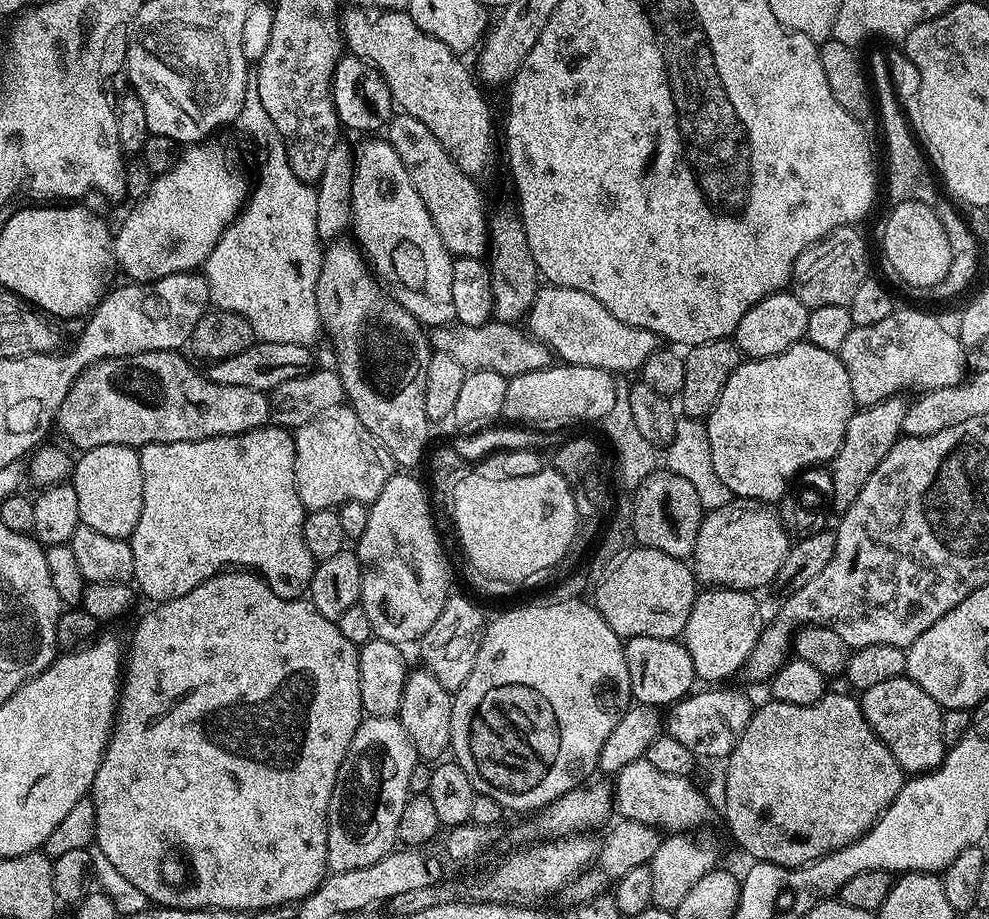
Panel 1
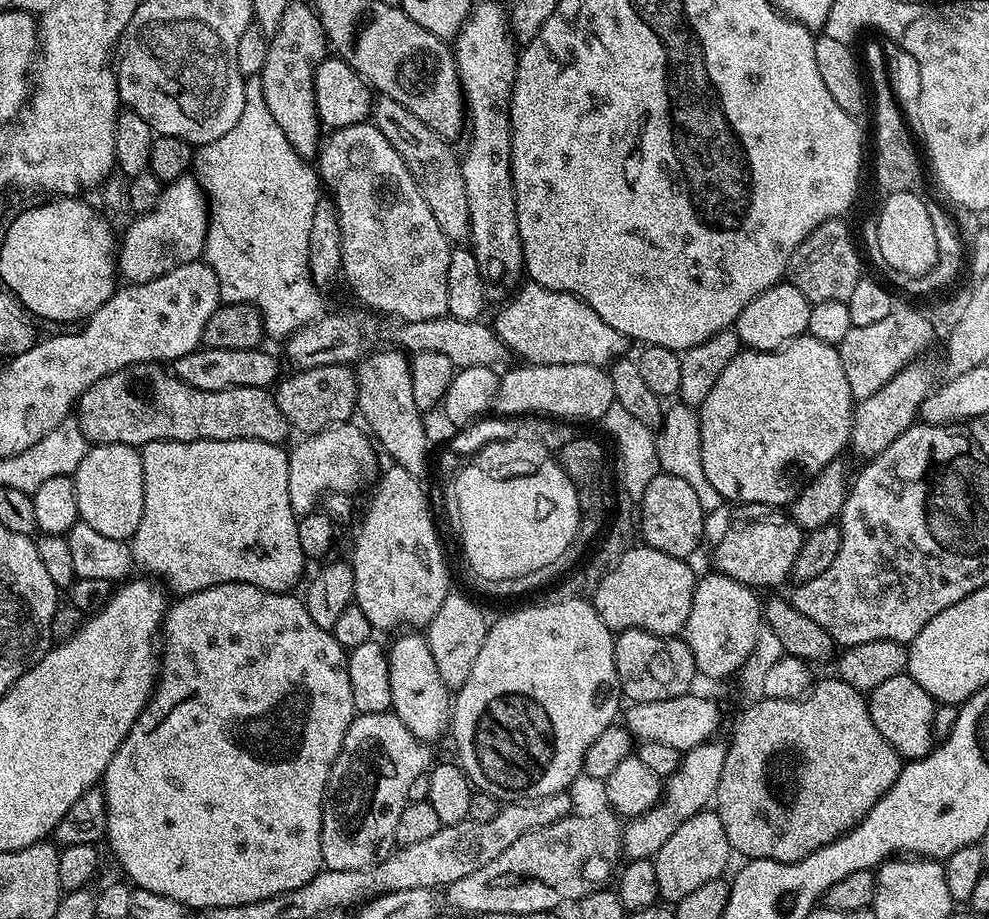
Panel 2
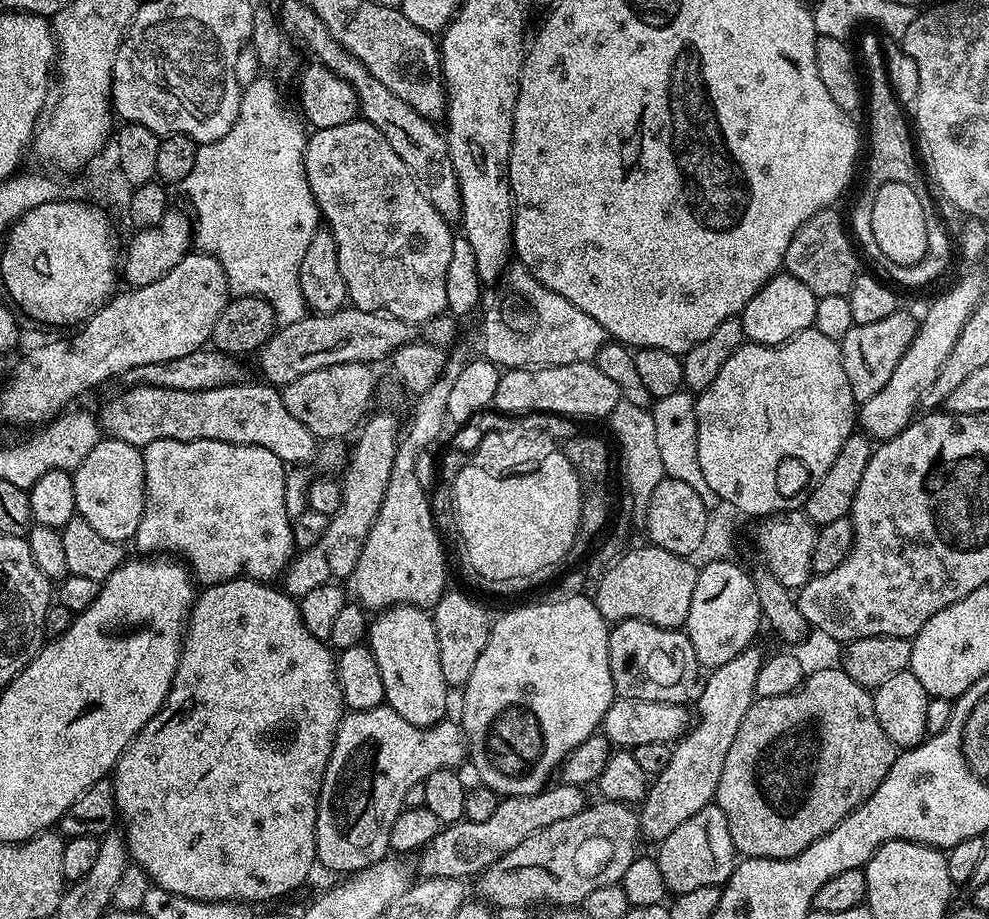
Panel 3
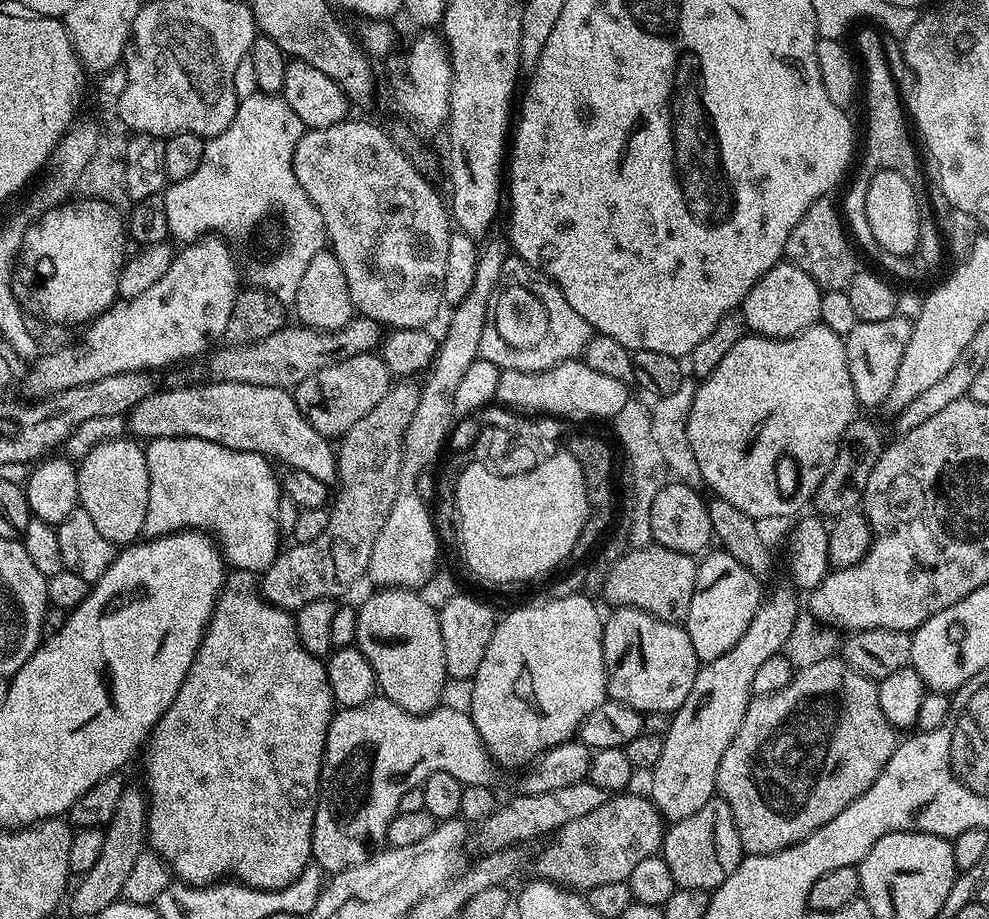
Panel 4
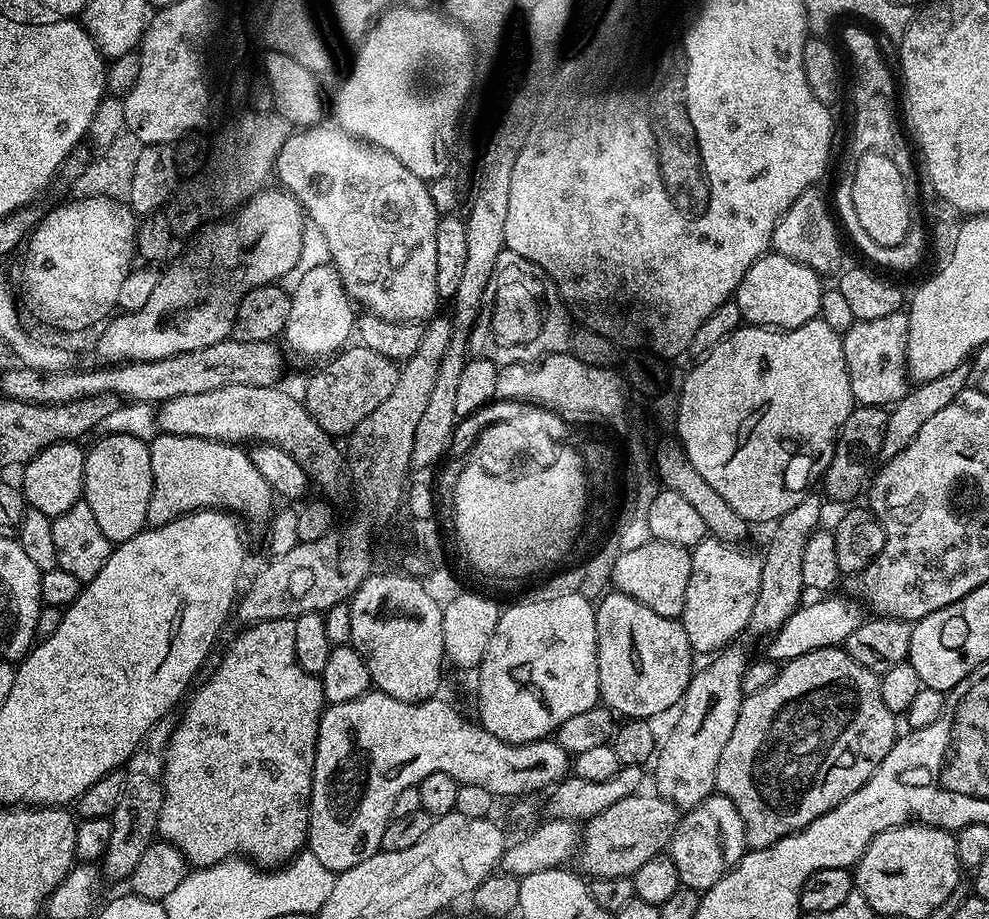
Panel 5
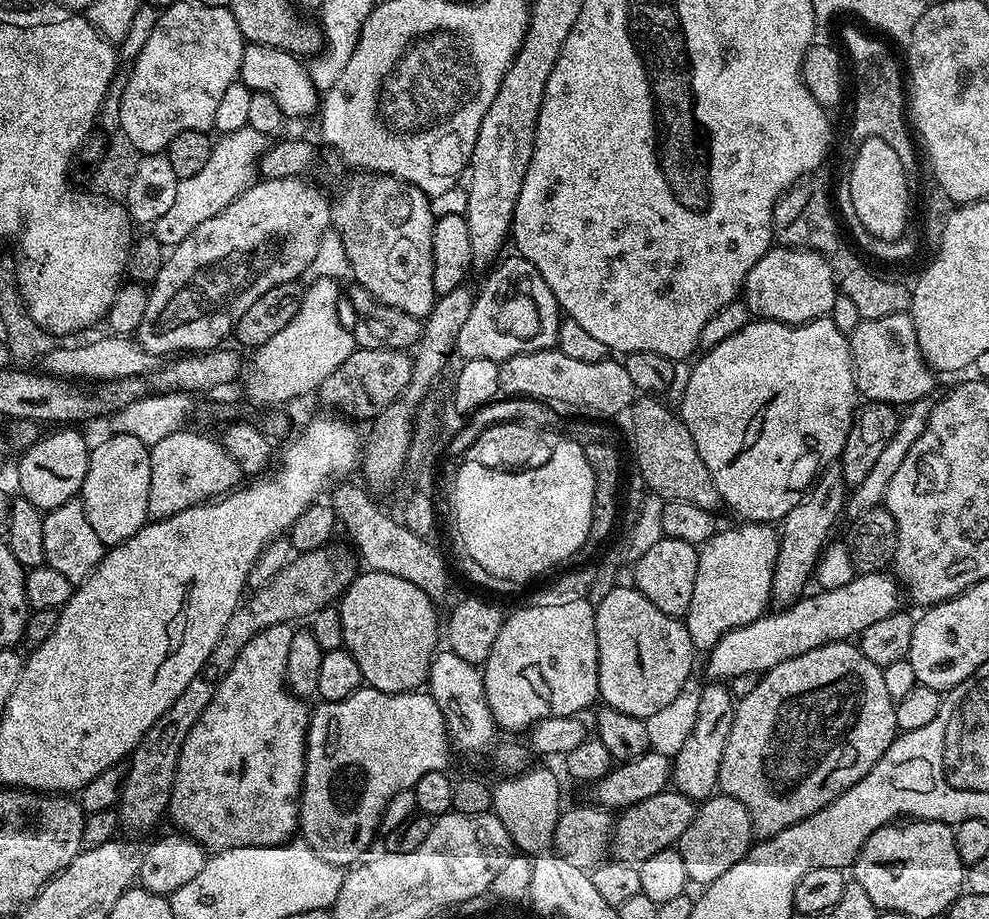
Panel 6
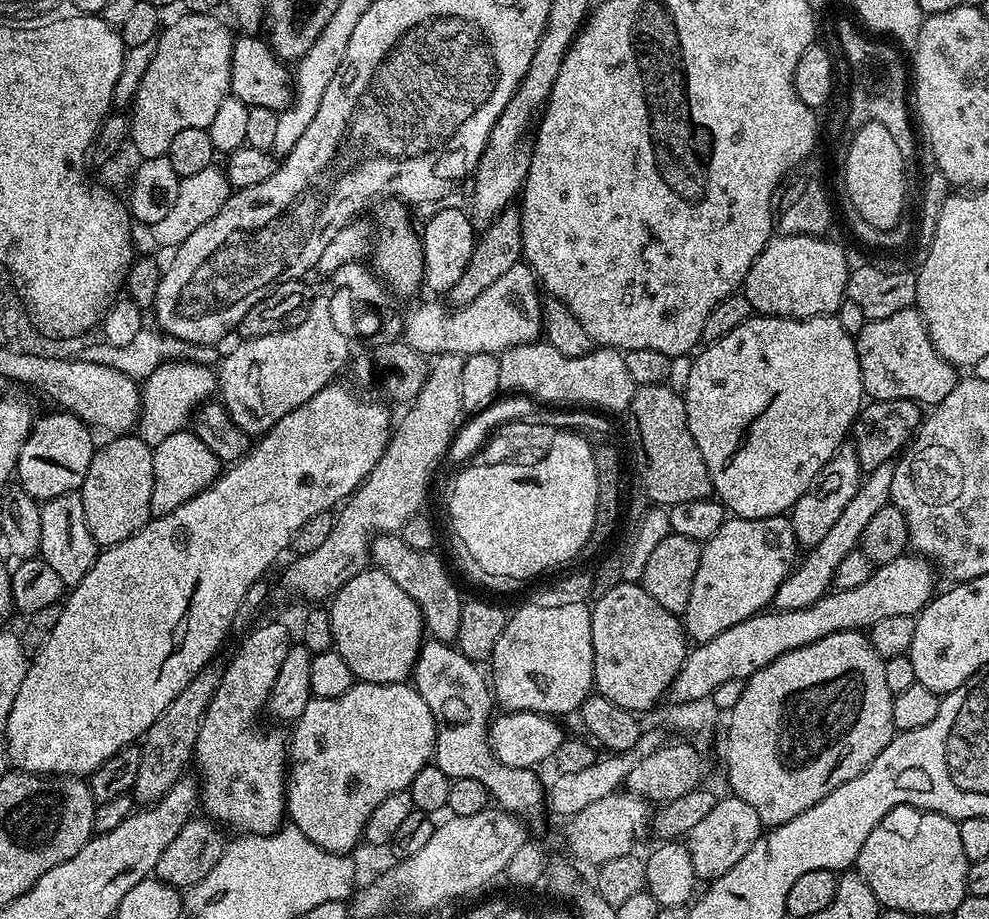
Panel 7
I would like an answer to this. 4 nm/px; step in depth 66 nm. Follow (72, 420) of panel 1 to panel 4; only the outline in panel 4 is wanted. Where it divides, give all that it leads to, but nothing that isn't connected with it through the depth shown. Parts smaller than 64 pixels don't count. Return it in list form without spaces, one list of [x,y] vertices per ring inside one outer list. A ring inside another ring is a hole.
[[[207,382],[197,388],[172,388],[169,392],[157,390],[130,412],[130,428],[137,432],[137,437],[145,436],[145,441],[162,438],[178,438],[179,436],[196,436],[199,440],[209,440],[215,444],[226,446],[239,452],[259,452],[261,456],[273,461],[281,460],[288,470],[302,470],[302,474],[310,474],[318,478],[318,482],[331,485],[336,480],[336,453],[329,437],[324,436],[302,414],[296,405],[295,395],[286,388],[270,386],[250,386],[238,382]]]

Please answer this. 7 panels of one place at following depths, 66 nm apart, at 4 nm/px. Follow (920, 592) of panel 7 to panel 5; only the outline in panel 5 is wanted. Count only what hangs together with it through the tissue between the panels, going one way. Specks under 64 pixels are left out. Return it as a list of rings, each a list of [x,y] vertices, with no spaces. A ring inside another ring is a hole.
[[[836,594],[816,598],[813,604],[801,603],[800,609],[790,614],[790,618],[777,632],[773,632],[767,641],[767,644],[769,643],[768,652],[766,652],[767,659],[787,662],[802,654],[810,654],[816,648],[835,648],[843,645],[850,634],[865,622],[865,609],[859,599],[847,600],[844,596],[832,595]]]

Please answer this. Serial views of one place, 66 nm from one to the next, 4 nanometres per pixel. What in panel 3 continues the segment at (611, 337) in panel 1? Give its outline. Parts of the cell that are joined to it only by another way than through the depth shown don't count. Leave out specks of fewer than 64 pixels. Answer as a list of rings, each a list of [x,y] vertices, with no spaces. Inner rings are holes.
[[[519,262],[509,263],[494,291],[496,297],[484,312],[482,356],[501,369],[553,368],[592,362],[606,342],[604,328],[598,326],[590,314],[582,314],[574,302],[542,286]]]

